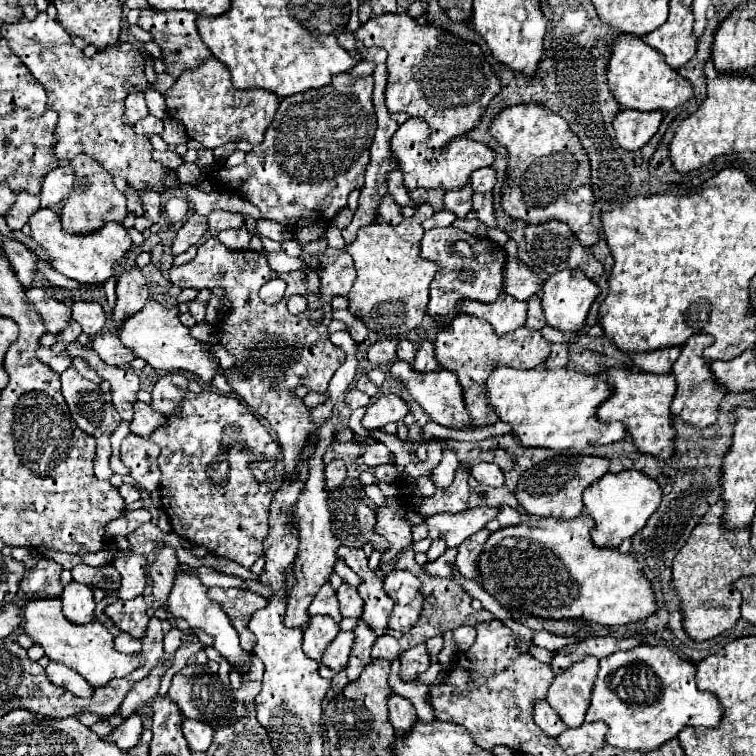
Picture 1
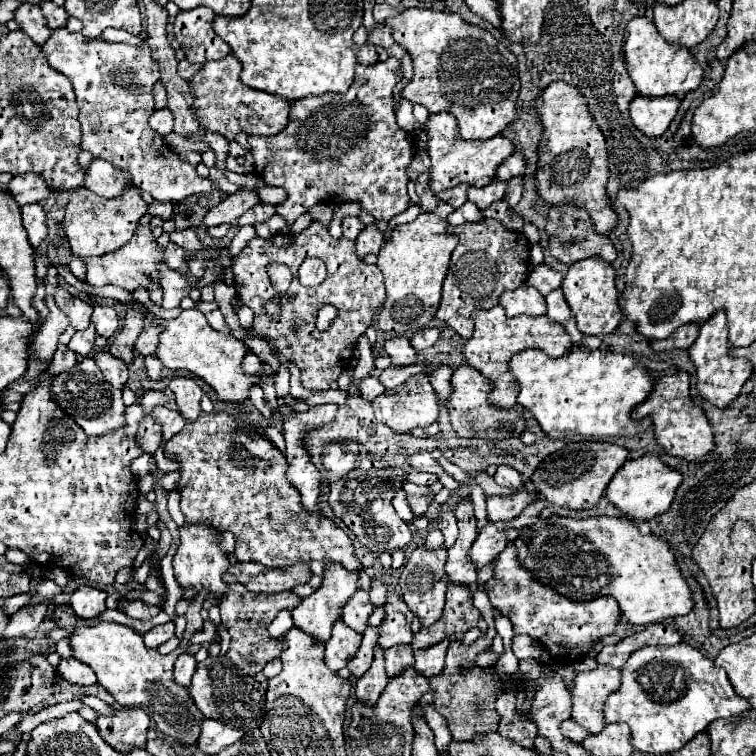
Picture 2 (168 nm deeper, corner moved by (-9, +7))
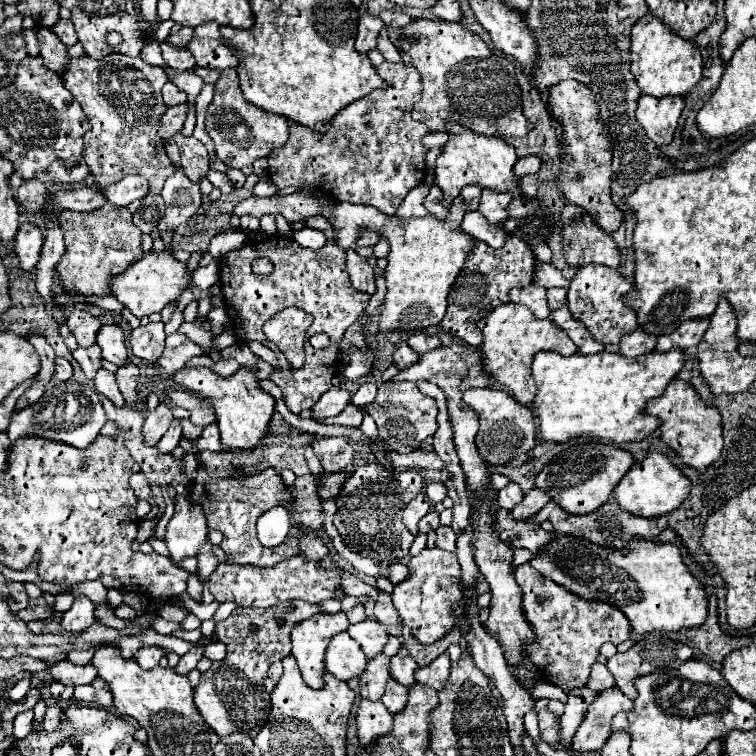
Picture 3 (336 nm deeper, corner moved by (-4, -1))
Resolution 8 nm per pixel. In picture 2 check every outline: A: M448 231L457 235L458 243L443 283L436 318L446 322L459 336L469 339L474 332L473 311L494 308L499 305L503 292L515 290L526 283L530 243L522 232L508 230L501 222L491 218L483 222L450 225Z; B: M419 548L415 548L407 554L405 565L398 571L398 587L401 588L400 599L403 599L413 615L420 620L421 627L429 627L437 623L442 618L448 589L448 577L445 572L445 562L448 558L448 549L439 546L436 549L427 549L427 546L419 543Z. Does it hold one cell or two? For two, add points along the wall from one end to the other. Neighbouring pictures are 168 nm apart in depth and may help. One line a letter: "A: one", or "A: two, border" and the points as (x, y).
A: one
B: one

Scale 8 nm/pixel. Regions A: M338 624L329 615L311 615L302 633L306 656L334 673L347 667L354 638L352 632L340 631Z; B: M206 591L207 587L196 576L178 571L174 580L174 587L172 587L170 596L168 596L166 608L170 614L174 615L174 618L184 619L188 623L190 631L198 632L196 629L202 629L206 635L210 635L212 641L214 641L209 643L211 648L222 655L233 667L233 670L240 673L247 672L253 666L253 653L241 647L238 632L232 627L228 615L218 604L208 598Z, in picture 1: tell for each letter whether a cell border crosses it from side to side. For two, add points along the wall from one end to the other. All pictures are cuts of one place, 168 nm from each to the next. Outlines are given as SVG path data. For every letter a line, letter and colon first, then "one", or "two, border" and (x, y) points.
A: two, border (339, 630), (323, 650), (320, 662)
B: one

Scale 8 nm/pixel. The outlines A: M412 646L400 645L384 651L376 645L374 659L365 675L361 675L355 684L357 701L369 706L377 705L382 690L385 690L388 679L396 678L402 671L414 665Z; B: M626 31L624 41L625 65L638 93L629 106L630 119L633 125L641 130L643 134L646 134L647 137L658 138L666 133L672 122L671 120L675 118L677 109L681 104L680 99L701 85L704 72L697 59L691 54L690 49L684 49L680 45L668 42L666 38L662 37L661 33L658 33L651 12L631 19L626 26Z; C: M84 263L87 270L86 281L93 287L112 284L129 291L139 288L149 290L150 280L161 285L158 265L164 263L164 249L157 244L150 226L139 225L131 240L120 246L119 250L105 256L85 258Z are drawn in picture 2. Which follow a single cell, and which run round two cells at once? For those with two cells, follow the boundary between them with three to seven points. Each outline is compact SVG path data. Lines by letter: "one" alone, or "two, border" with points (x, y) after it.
A: two, border (384, 651), (383, 667), (388, 678)
B: two, border (638, 95), (666, 96), (672, 93), (679, 99)
C: one

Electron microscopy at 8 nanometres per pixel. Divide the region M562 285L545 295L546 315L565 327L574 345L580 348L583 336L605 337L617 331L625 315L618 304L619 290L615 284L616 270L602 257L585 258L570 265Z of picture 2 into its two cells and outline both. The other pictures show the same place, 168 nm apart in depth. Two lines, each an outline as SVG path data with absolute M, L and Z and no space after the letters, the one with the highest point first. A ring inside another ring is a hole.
M592 257L578 260L568 270L560 288L575 317L577 329L584 335L601 337L617 331L625 315L618 304L620 293L615 284L617 272L612 264L604 261L602 257Z
M559 287L557 290L550 292L550 294L546 294L545 299L547 317L563 325L566 332L569 333L574 345L580 348L583 344L584 334L577 329L575 317L565 301L565 295L562 293L562 288Z

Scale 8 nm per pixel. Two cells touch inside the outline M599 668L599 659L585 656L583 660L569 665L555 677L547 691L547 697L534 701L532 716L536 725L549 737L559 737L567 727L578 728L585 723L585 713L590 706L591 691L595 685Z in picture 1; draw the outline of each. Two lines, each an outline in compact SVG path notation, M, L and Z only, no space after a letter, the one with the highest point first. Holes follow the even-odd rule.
M585 656L558 674L549 686L545 699L567 727L578 728L585 723L598 668L599 659Z
M545 698L534 701L532 716L536 725L549 737L559 737L560 733L567 728L564 721L560 720L559 715L550 708L550 704Z

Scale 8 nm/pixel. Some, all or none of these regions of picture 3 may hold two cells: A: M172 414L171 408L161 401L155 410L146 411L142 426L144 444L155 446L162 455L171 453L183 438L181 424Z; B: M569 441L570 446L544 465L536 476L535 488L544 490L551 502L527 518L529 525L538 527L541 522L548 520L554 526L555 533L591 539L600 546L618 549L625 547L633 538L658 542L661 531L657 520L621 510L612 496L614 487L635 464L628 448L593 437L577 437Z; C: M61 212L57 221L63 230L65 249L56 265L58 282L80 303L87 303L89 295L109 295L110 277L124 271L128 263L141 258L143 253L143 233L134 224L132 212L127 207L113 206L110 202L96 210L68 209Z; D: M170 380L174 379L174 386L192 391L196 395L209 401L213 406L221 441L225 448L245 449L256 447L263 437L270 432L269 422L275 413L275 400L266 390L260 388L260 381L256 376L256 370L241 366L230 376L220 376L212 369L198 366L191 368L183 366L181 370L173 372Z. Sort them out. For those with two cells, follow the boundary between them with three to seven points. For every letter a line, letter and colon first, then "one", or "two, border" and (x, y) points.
A: two, border (175, 419), (170, 423), (155, 445)
B: two, border (612, 496), (593, 511), (579, 515), (568, 513), (551, 501)
C: one
D: one

